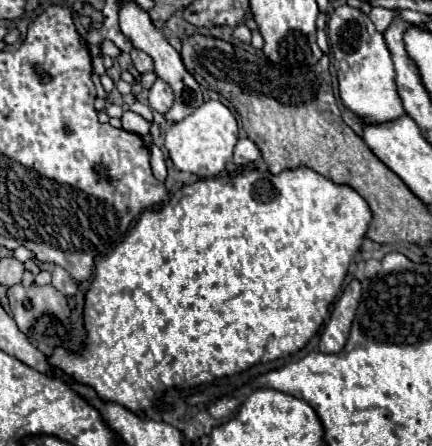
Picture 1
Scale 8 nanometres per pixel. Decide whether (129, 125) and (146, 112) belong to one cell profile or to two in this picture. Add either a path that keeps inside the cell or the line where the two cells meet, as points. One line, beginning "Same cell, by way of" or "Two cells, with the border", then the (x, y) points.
Two cells, with the border (125, 112), (131, 111), (133, 113), (137, 113), (137, 115), (141, 115), (143, 119), (146, 119), (147, 121), (153, 123)

